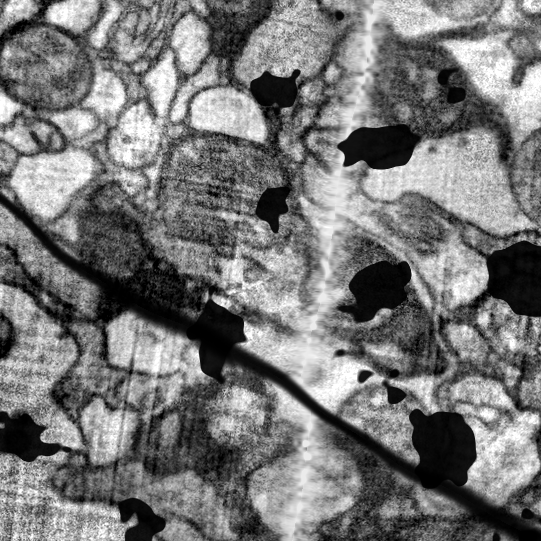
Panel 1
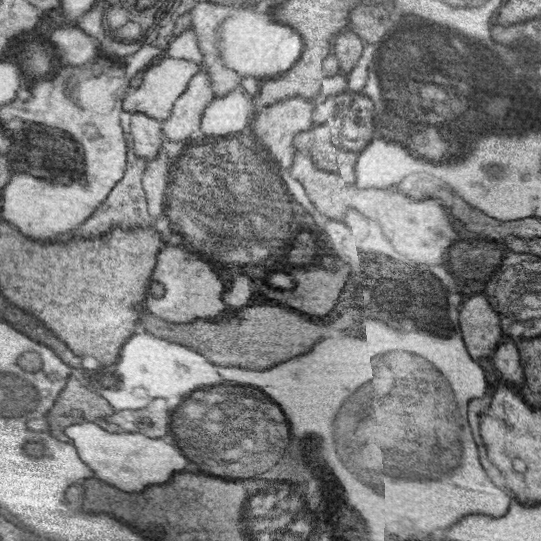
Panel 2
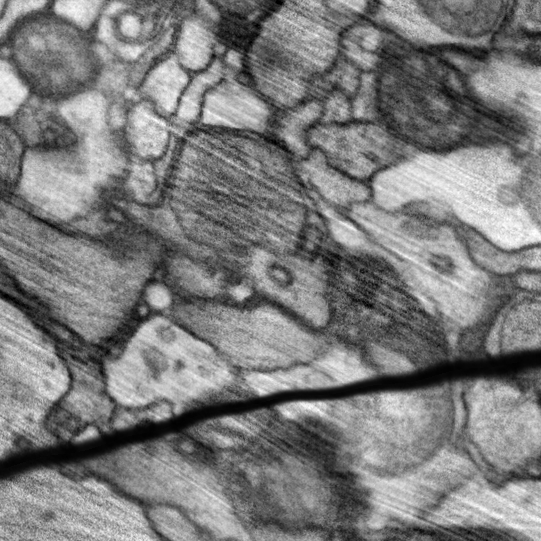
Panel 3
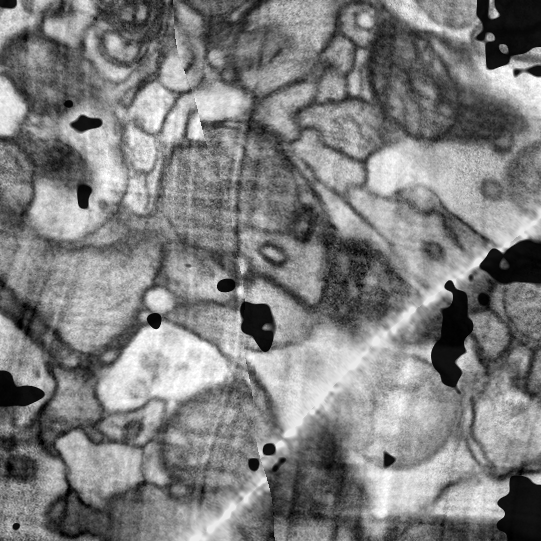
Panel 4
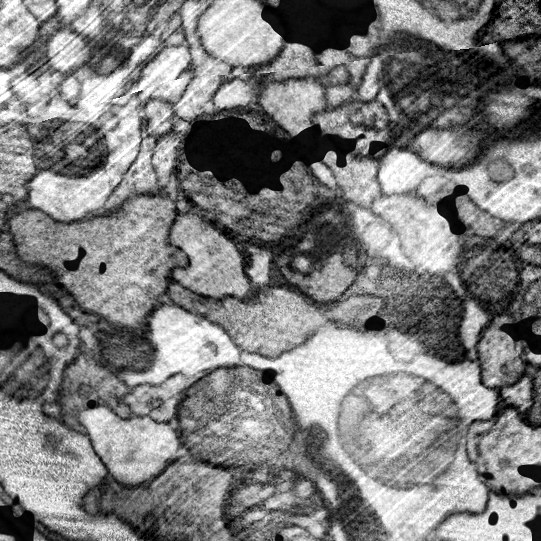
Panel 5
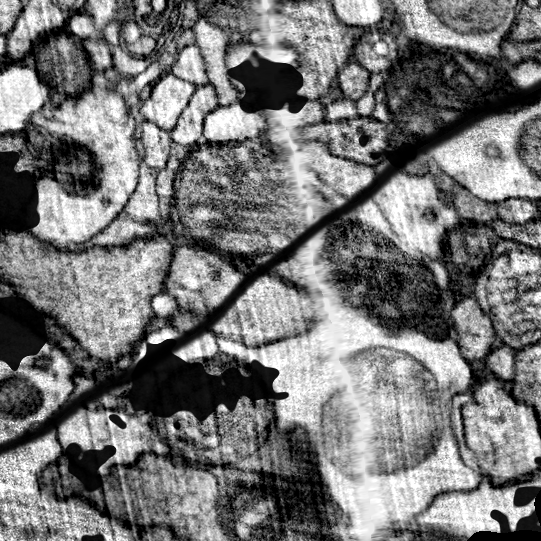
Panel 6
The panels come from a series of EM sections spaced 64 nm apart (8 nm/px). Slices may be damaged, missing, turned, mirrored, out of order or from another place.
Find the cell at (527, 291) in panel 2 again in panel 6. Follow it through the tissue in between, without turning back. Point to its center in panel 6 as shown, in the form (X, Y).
(524, 292)

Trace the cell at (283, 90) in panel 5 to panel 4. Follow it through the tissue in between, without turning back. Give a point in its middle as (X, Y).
(279, 110)

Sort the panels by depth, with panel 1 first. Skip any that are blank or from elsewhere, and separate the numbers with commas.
1, 3, 4, 6, 2, 5

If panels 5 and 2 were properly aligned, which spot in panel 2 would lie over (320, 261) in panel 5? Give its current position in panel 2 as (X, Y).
(304, 275)

